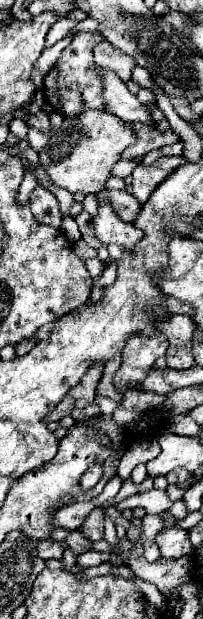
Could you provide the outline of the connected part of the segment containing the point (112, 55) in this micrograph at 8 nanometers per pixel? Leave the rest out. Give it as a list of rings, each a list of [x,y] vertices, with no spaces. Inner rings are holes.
[[[106,40],[100,42],[96,48],[94,48],[94,62],[100,64],[100,68],[108,68],[108,70],[114,70],[124,82],[130,80],[130,72],[132,68],[136,66],[136,62],[126,56],[124,52],[112,48]]]

